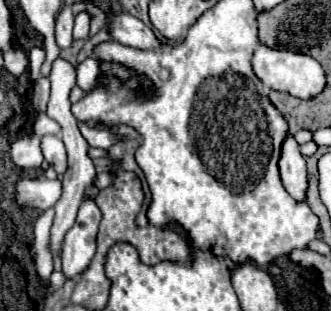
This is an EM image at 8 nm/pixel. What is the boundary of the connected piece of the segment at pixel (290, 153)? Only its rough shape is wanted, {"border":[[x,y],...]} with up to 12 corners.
{"border":[[292,136],[282,144],[282,184],[298,202],[306,202],[308,172]]}

